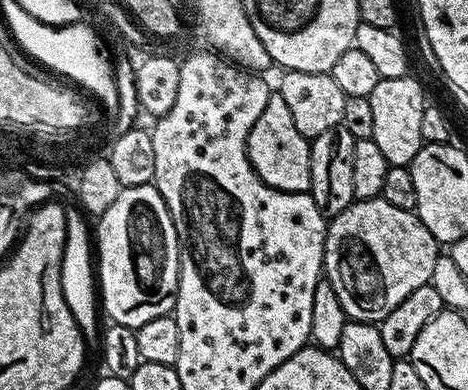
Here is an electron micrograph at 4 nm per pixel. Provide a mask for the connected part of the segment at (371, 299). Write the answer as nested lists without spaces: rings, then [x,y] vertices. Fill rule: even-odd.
[[[380,197],[358,199],[328,220],[325,228],[323,279],[331,285],[331,289],[335,289],[335,297],[339,297],[339,305],[343,305],[346,320],[380,325],[383,317],[387,317],[387,313],[391,313],[399,301],[404,301],[410,293],[415,293],[415,289],[430,282],[438,256],[437,238],[414,212],[395,209],[395,205]]]

